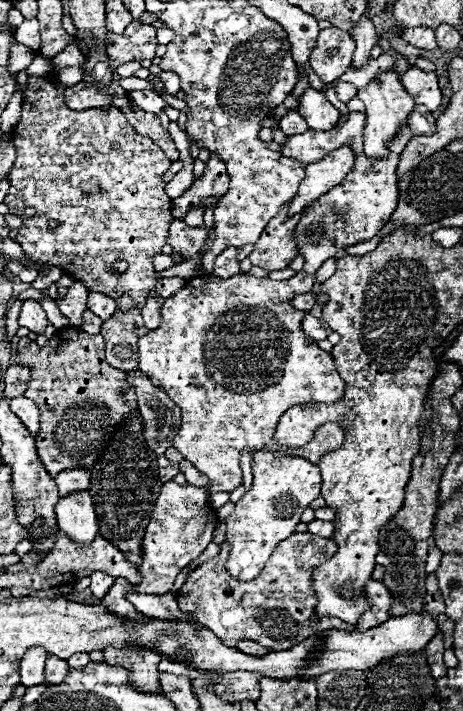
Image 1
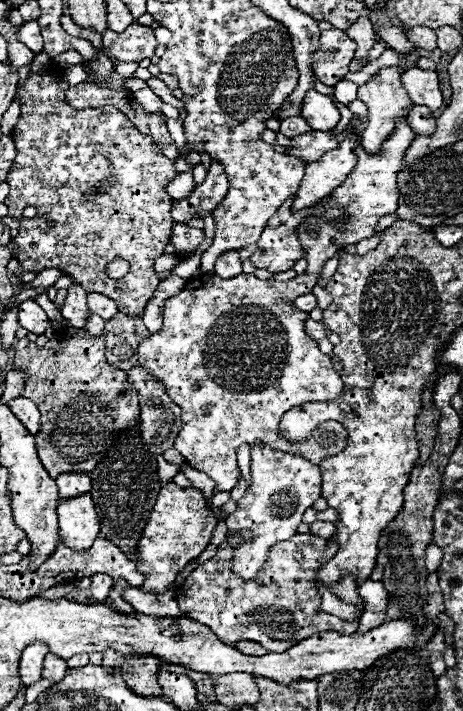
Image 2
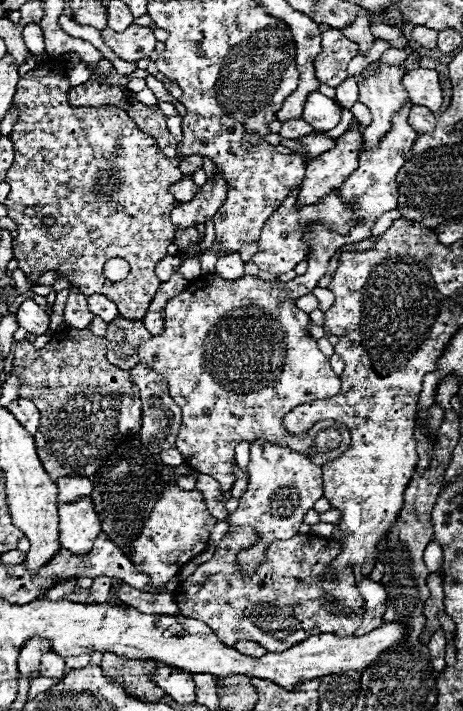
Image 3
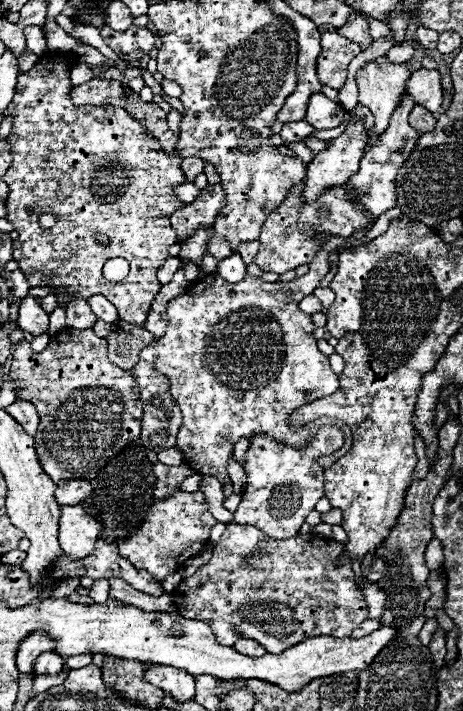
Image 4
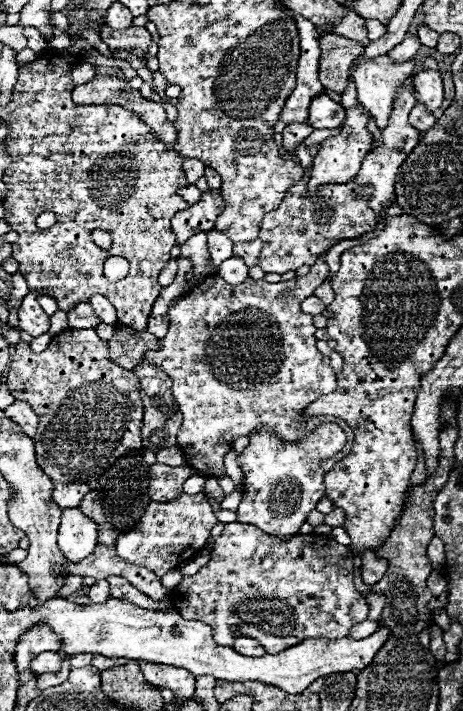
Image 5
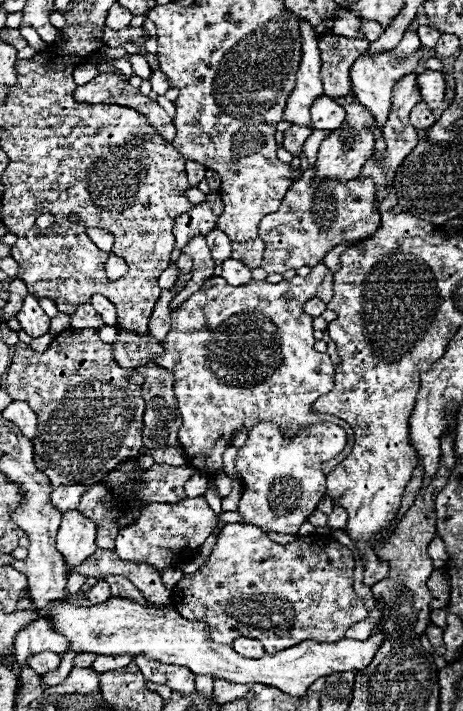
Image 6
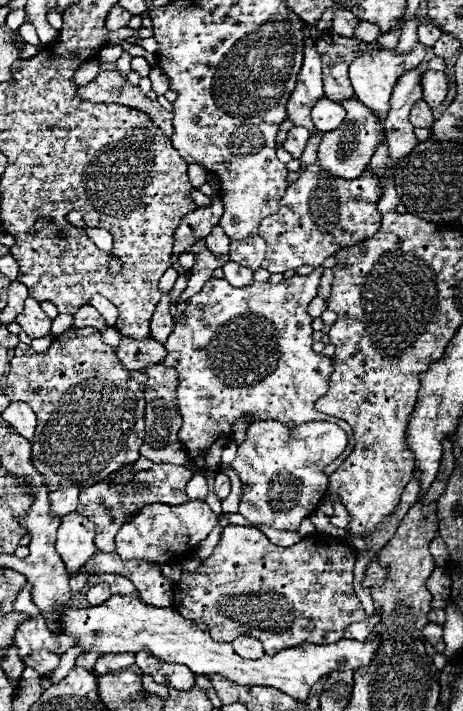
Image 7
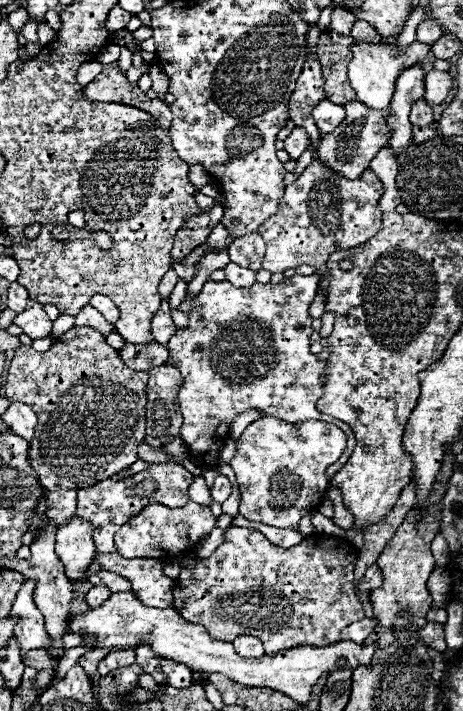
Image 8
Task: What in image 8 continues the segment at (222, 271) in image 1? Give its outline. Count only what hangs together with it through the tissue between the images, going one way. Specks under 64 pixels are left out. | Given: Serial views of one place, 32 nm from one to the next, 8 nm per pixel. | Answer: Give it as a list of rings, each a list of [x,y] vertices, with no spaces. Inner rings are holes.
[[[230,262],[230,264],[226,266],[224,272],[226,272],[226,280],[232,282],[234,286],[238,286],[238,288],[242,288],[242,286],[250,286],[250,284],[256,282],[256,272],[254,272],[254,270],[242,268],[242,266],[234,264],[234,262]]]

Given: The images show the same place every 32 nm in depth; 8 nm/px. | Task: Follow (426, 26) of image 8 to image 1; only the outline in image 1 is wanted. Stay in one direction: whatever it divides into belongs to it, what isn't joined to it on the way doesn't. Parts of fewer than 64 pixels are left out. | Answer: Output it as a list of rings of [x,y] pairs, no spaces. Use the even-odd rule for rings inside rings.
[[[408,28],[402,32],[402,38],[406,42],[410,42],[416,48],[424,48],[424,50],[434,50],[436,48],[436,36],[432,28]]]

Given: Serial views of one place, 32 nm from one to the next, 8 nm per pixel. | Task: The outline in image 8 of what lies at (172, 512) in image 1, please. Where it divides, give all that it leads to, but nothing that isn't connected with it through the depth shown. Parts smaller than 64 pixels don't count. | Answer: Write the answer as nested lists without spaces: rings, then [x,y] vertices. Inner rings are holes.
[[[188,502],[184,508],[166,508],[162,504],[148,504],[134,520],[124,524],[116,532],[116,548],[124,558],[158,558],[158,560],[174,560],[182,556],[182,552],[190,552],[196,548],[200,538],[210,532],[216,524],[210,508]]]

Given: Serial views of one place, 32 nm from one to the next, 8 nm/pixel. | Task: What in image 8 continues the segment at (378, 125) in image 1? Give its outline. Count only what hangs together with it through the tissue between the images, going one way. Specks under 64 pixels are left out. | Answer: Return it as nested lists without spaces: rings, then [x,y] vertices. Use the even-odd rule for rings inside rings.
[[[354,40],[354,44],[352,44],[354,58],[348,64],[348,74],[350,74],[350,82],[354,84],[354,90],[358,94],[358,100],[362,104],[366,104],[368,108],[386,110],[390,106],[390,98],[394,94],[394,84],[396,84],[398,74],[404,68],[410,68],[416,62],[424,60],[428,52],[430,52],[430,46],[428,44],[422,44],[418,40],[412,42],[406,48],[388,46],[388,44],[370,42],[370,40]]]

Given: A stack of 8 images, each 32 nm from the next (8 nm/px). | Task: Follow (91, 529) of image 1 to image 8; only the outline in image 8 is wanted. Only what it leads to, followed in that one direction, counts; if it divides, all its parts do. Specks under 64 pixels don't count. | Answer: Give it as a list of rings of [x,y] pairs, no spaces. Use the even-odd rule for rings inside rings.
[[[72,518],[56,532],[56,554],[66,568],[68,580],[76,582],[86,578],[88,568],[96,556],[92,542],[92,528],[80,518]]]

